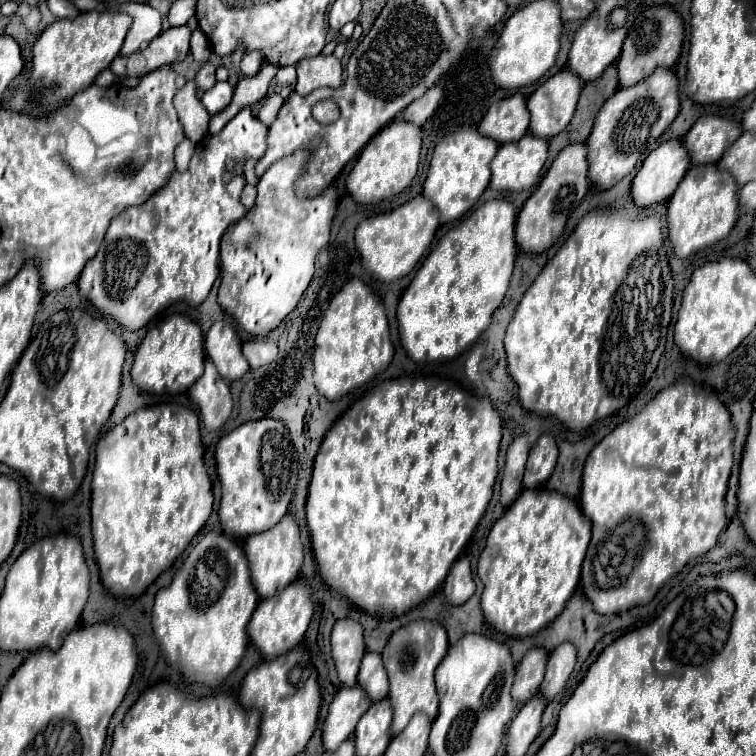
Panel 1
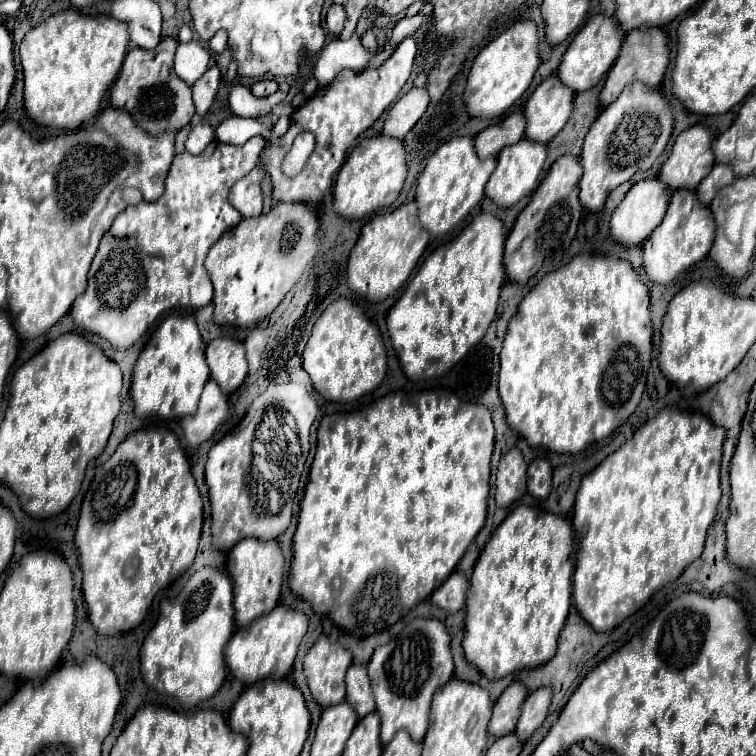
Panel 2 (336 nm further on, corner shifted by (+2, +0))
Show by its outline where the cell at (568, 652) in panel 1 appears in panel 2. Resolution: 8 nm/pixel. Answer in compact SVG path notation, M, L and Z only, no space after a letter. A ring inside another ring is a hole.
M542 687L534 693L530 693L520 709L520 717L516 721L516 737L520 737L522 743L526 743L530 739L530 735L542 725L542 721L548 715L548 707L550 707L550 699L552 699L552 689L550 687Z

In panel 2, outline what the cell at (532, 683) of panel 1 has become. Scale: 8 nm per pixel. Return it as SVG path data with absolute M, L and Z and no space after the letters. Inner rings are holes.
M512 683L494 703L494 713L488 725L488 733L494 737L504 737L506 733L514 733L516 717L526 699L526 687L522 683Z

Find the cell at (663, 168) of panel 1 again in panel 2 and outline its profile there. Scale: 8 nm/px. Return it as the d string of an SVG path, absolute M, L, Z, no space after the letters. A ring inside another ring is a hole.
M644 179L644 181L634 183L634 187L626 193L626 197L616 207L616 211L610 219L612 239L622 245L628 245L628 247L642 245L650 237L650 233L660 225L660 221L664 219L666 207L670 203L670 195L672 195L672 191L658 179Z

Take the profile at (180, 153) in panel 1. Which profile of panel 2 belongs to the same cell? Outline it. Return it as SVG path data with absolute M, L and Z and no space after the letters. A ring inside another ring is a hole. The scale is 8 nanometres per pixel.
M198 123L190 129L186 139L186 151L192 155L198 155L204 151L204 147L214 139L214 127L208 123Z

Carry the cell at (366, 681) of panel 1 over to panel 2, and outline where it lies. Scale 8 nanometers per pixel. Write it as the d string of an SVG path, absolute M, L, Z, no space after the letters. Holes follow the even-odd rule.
M350 665L346 673L346 701L352 705L352 709L356 709L360 719L374 711L374 697L366 665Z

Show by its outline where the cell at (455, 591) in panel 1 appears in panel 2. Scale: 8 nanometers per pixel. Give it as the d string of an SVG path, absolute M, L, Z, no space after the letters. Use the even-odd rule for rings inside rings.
M454 571L434 593L432 593L432 603L436 603L440 609L448 613L456 613L464 607L466 603L466 593L468 593L468 579Z

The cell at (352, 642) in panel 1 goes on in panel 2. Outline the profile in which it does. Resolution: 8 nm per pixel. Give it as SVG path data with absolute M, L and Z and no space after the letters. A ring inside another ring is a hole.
M326 635L310 647L304 657L304 677L320 707L336 705L344 699L344 675L350 665L350 651Z

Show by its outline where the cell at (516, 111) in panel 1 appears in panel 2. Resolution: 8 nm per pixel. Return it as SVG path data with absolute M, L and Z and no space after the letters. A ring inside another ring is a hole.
M512 113L504 121L486 127L474 139L474 147L480 159L496 157L506 145L514 145L524 137L526 119L522 113Z

